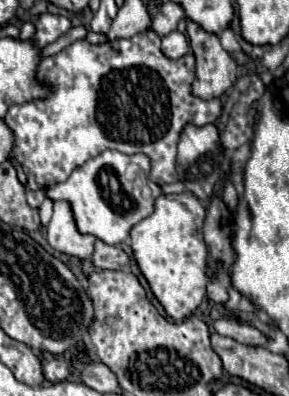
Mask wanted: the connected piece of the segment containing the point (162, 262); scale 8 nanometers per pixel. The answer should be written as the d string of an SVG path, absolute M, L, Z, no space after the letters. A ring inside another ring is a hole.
M185 191L179 195L159 195L155 199L155 211L131 229L135 261L165 313L175 321L189 317L205 297L209 279L205 275L207 245L201 231L203 219L205 209L193 193Z

